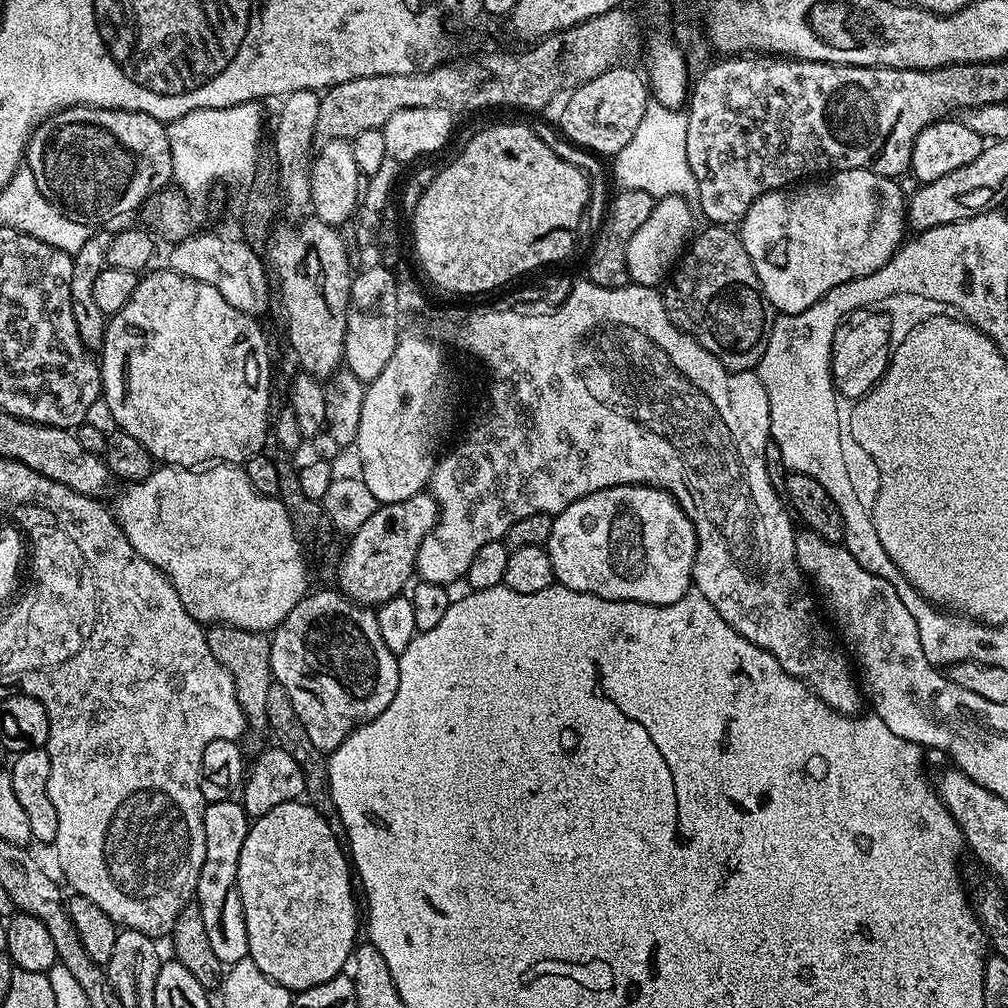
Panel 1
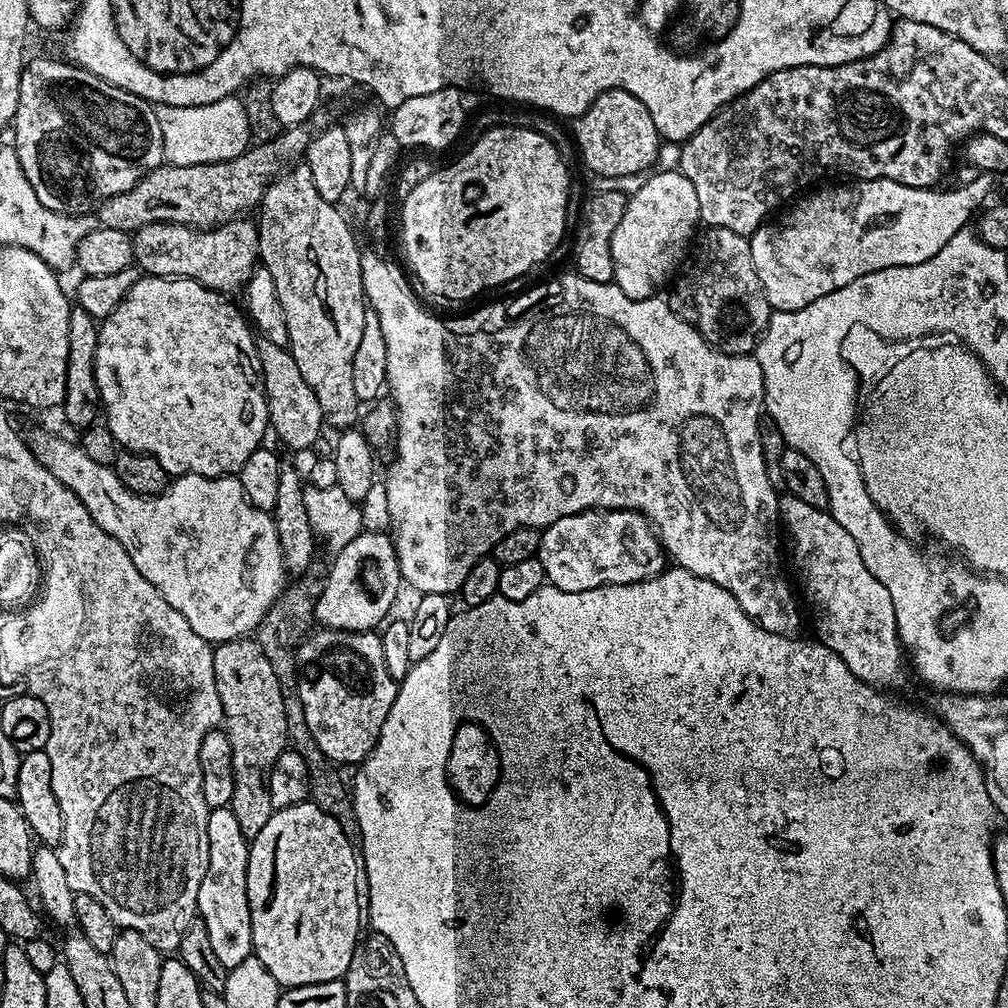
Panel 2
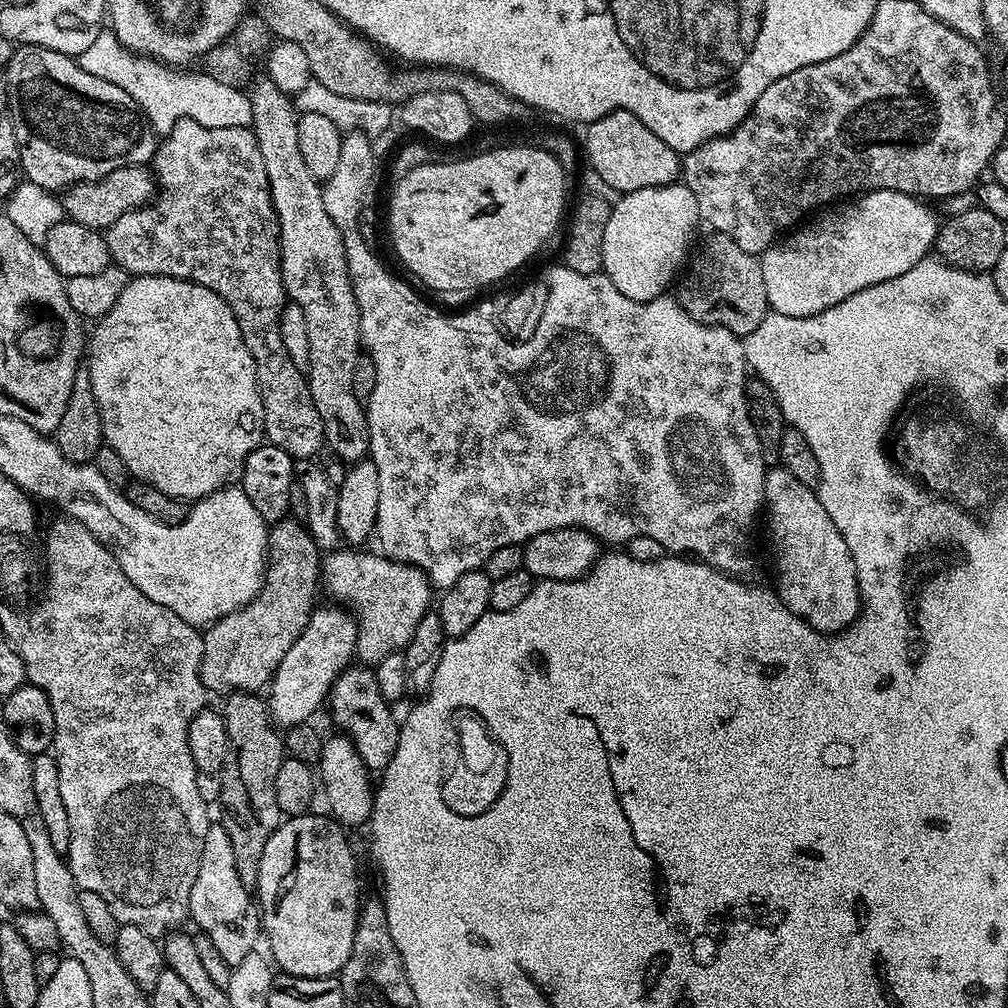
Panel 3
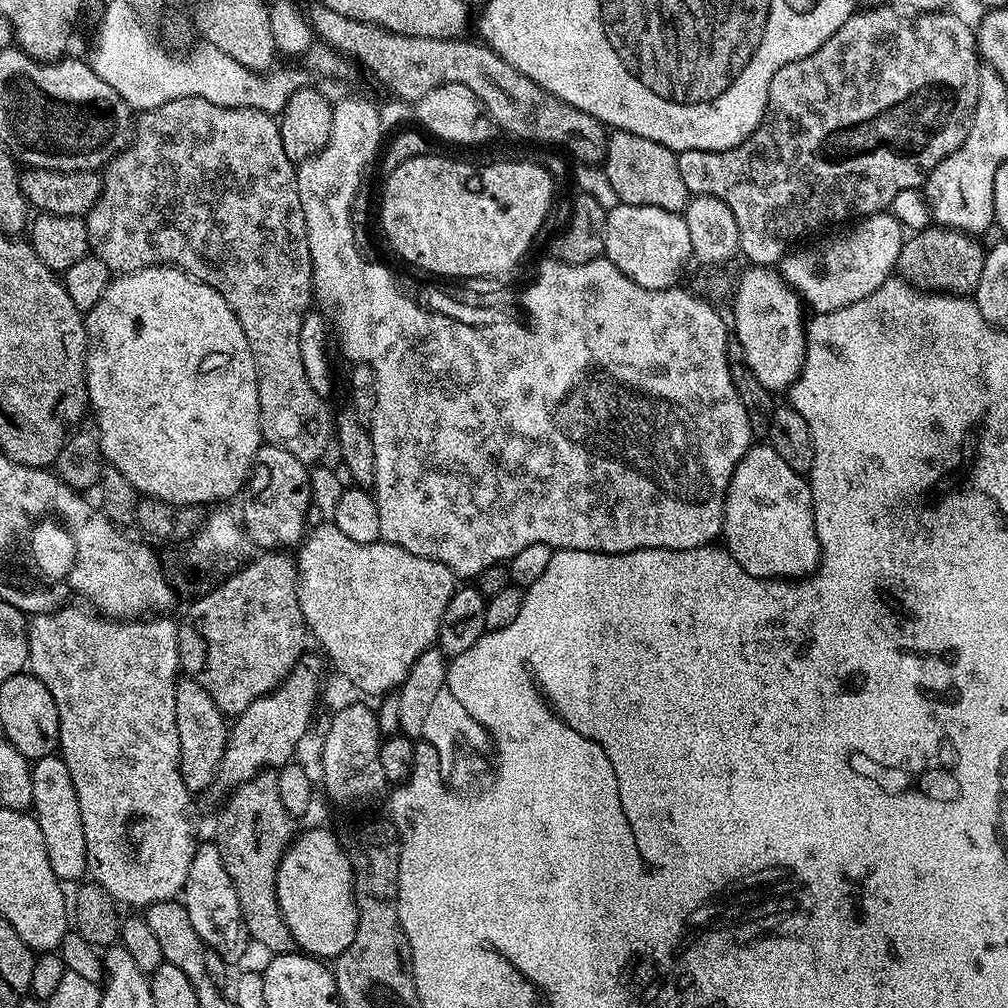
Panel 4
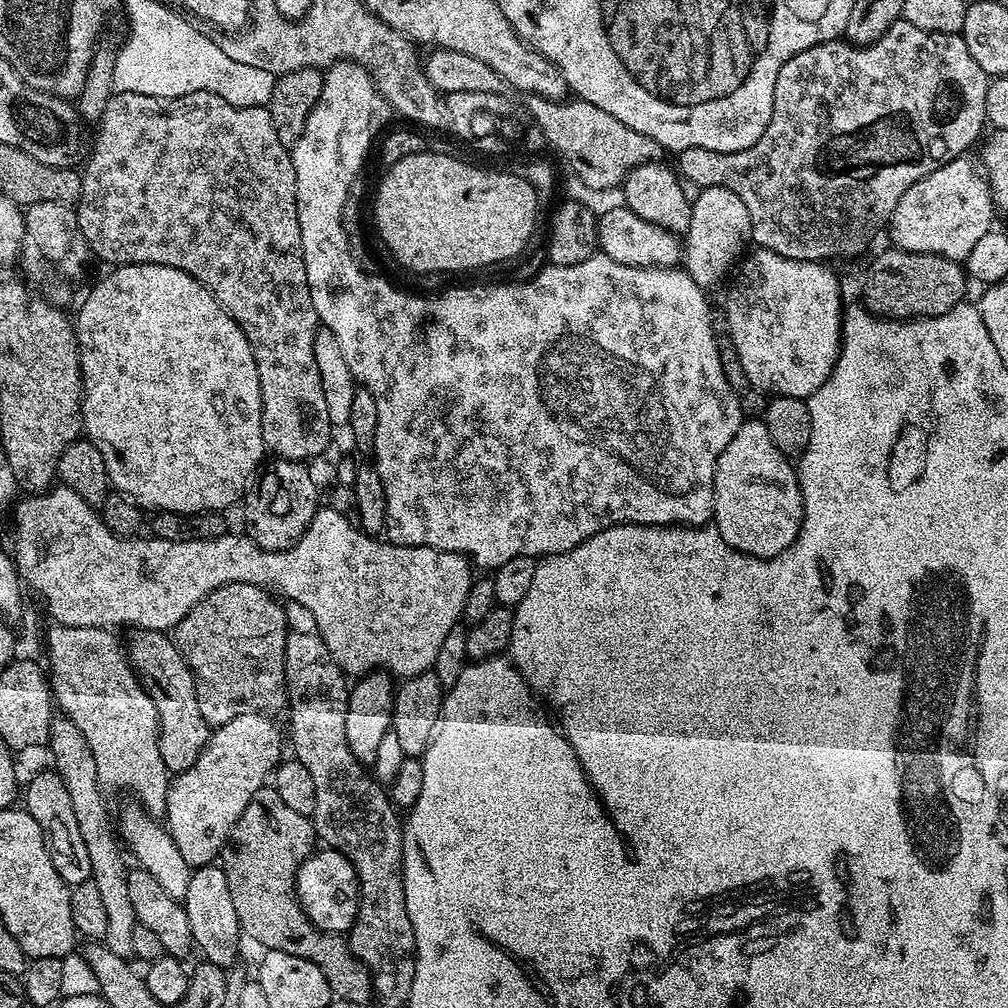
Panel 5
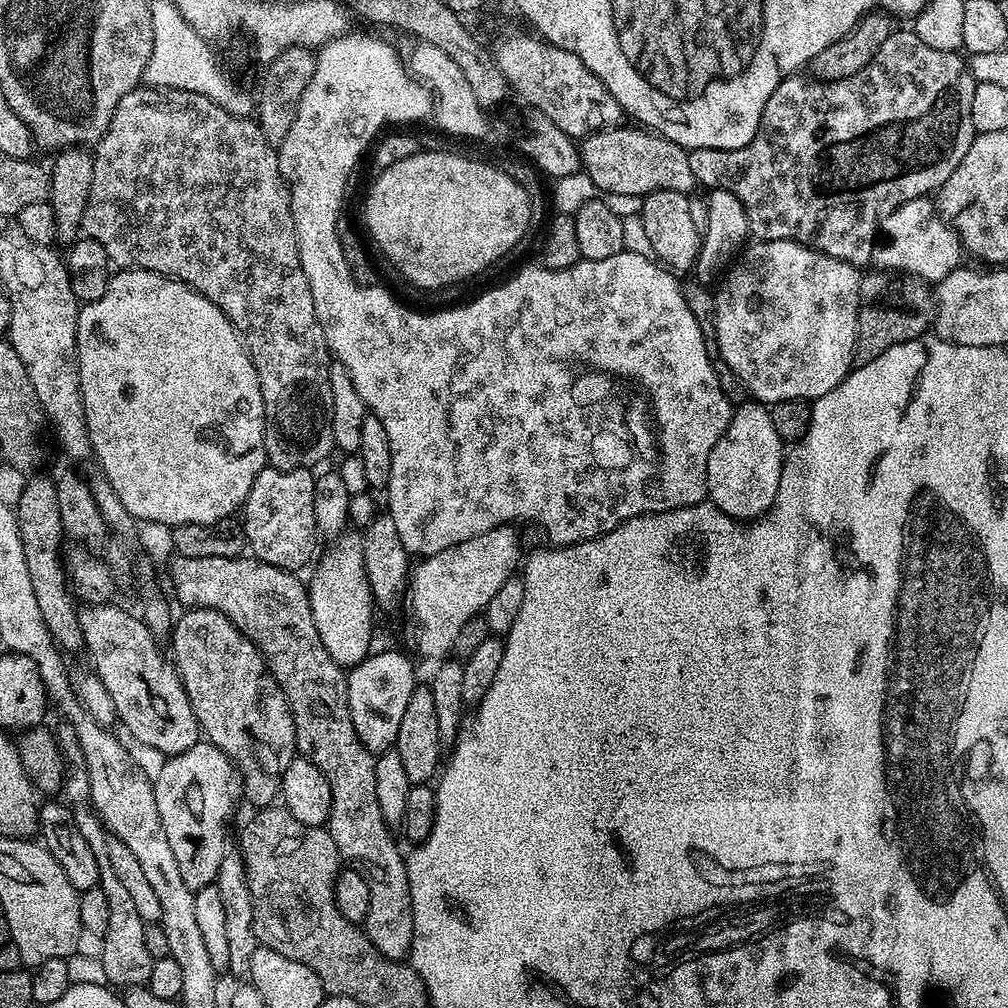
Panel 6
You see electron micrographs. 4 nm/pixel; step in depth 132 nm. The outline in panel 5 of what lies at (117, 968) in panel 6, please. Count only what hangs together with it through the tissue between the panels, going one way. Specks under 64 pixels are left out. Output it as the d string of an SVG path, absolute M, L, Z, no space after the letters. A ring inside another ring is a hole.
M63 714L53 715L46 748L47 751L52 751L52 760L56 763L53 764L54 771L62 778L62 782L66 782L66 791L70 793L70 802L74 805L78 830L82 834L82 842L86 842L86 854L90 854L91 880L98 886L102 903L106 906L106 934L103 943L107 944L114 954L131 957L130 937L134 935L136 915L134 906L130 906L130 894L126 890L126 878L130 868L129 865L124 865L125 853L114 831L113 817L112 820L108 817L108 808L104 805L103 794L100 793L102 782L94 766L94 754L90 754L90 746L86 746L82 730L78 730L78 726L74 726L69 716Z

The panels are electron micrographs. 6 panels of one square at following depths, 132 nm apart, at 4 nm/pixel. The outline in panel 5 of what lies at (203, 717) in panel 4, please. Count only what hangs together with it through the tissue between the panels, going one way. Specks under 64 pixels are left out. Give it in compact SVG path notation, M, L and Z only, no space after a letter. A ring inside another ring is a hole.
M141 628L131 633L126 642L126 655L137 680L154 702L160 723L160 753L169 773L185 772L198 762L198 754L206 746L210 725L198 710L196 679L175 643L165 633ZM168 639L168 640L167 640Z

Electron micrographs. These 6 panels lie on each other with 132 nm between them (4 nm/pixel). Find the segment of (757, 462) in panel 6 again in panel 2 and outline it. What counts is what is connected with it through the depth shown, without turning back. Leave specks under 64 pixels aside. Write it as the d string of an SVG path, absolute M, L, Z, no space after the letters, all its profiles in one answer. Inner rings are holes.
M781 495L780 518L787 535L792 535L792 560L804 587L804 600L812 607L815 639L838 654L850 666L850 674L871 688L902 687L906 653L900 647L894 598L862 562L858 542L846 534L831 512L810 506L802 498Z

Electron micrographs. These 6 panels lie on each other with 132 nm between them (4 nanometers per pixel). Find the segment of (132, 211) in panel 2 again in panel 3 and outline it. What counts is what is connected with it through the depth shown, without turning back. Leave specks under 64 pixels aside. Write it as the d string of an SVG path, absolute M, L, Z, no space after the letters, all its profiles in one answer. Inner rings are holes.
M131 164L97 180L84 180L81 184L74 184L70 188L63 189L64 214L67 219L87 228L106 230L114 222L118 222L122 214L144 207L155 197L157 191L155 175L147 167Z

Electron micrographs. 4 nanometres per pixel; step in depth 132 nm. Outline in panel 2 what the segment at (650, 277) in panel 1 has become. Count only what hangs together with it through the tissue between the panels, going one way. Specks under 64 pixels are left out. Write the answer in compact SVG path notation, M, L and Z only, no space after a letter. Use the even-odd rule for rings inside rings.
M678 170L653 171L641 188L628 196L626 214L622 214L610 242L614 262L612 279L622 294L635 300L649 300L657 295L661 291L659 288L677 275L676 267L692 240L692 231L700 223L698 194L690 178Z

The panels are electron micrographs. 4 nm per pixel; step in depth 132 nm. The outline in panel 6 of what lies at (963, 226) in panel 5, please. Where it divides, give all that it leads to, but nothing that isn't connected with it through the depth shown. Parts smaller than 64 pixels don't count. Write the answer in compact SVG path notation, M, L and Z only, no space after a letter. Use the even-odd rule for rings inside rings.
M919 196L891 212L880 223L880 235L872 251L872 264L886 272L917 276L919 280L937 284L961 265L963 244L947 221L937 214L935 203L928 196Z

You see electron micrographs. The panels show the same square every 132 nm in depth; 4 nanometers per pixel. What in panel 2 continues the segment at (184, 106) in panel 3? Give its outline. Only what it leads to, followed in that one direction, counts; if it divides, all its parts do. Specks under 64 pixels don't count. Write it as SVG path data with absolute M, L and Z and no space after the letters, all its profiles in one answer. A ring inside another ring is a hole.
M227 96L206 106L171 108L161 104L156 108L156 117L162 126L164 158L170 164L216 164L220 160L233 160L250 147L246 110L236 96Z

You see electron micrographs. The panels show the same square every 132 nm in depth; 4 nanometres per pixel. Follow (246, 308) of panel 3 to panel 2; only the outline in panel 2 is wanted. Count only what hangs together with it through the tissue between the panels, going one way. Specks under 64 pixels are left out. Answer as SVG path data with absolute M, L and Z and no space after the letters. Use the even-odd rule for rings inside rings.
M237 218L217 228L191 228L185 224L151 224L132 236L132 259L149 276L193 280L221 294L239 293L258 266L259 227ZM257 339L256 359L260 370L260 378L264 381L264 396L268 400L268 422L271 431L288 448L296 452L304 452L320 436L320 428L325 427L324 415L318 406L318 398L314 398L314 390L306 386L306 378L298 370L298 362L294 362L292 353L282 346L274 346L274 342Z

